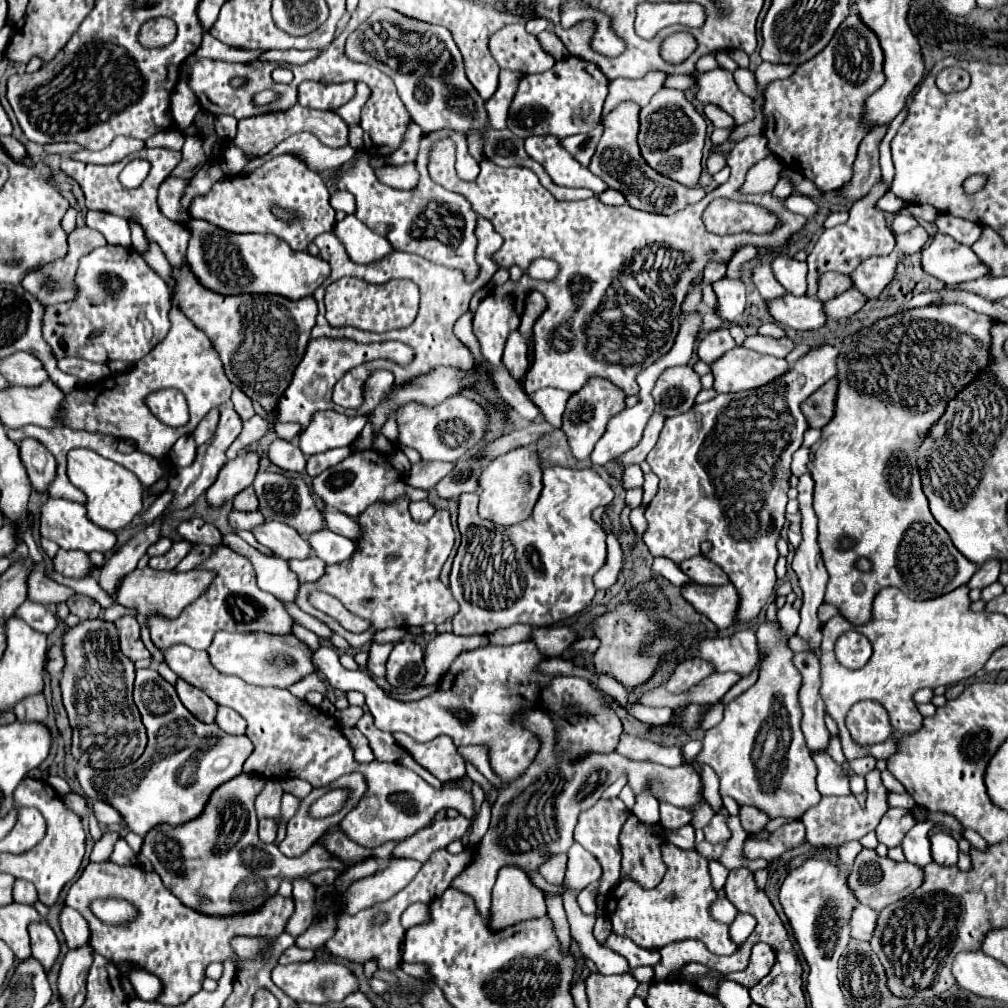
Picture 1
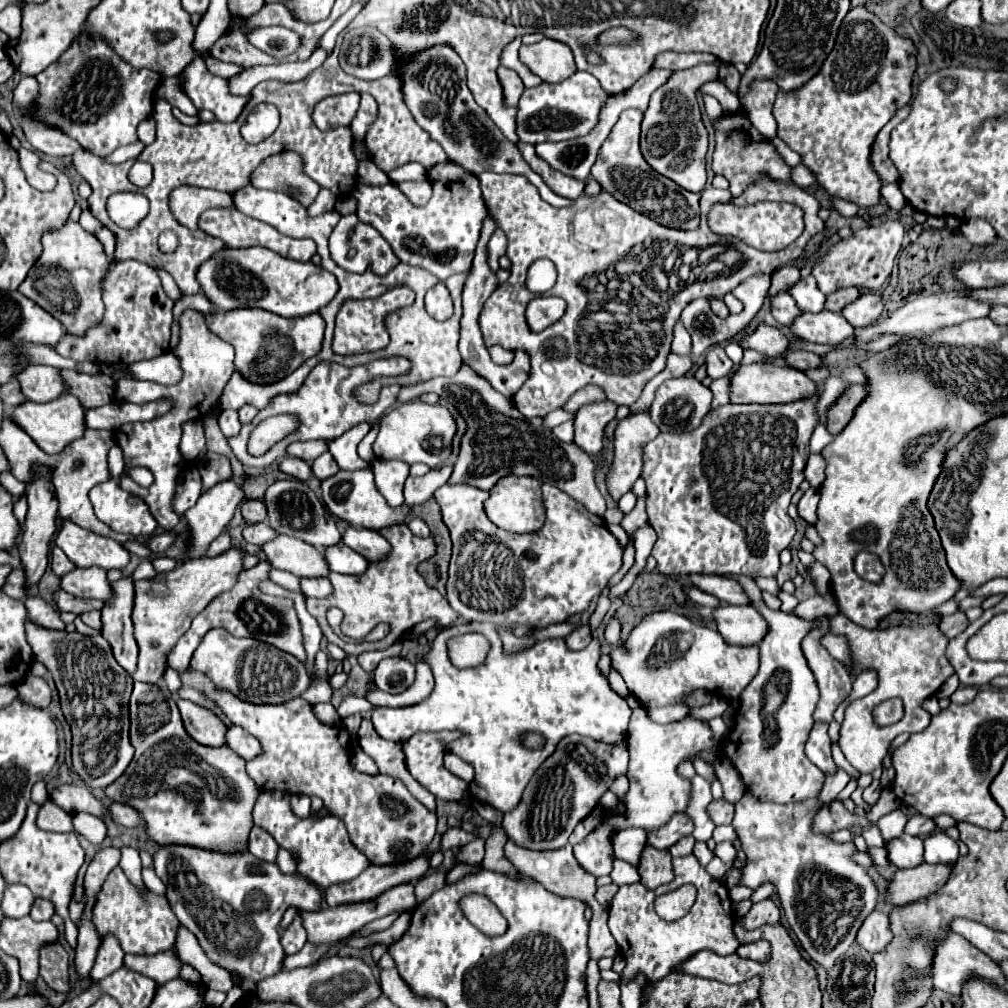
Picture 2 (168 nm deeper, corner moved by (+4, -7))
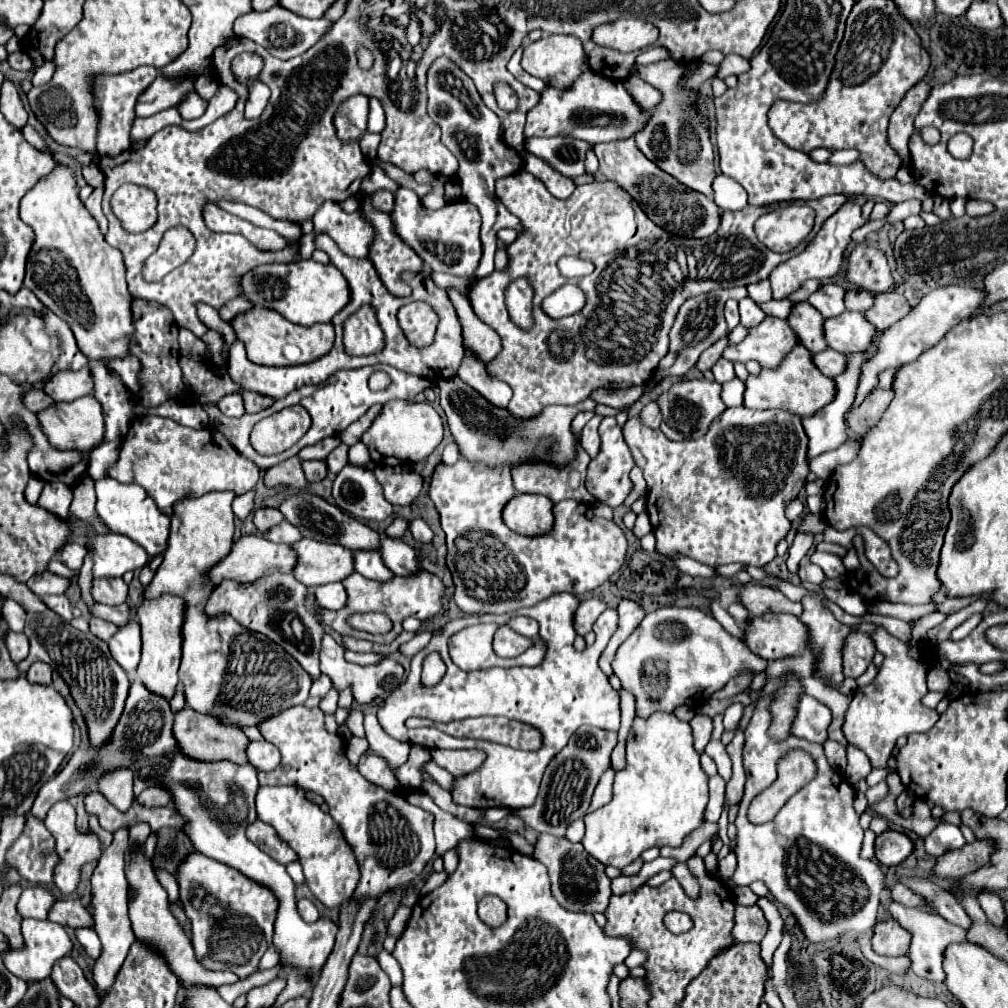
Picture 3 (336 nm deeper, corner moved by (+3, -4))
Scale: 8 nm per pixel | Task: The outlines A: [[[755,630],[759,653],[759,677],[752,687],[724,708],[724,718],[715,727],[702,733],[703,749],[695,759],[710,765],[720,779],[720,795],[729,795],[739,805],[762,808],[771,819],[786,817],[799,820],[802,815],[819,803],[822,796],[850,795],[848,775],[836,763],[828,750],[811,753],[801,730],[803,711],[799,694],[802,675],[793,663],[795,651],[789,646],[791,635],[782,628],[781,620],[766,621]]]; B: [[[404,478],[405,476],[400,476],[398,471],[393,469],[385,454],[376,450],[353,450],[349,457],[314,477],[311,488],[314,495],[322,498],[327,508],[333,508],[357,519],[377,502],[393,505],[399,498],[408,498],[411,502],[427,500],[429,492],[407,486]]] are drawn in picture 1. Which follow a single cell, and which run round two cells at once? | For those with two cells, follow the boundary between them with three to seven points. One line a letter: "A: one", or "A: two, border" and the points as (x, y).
A: two, border (811, 753), (812, 760), (817, 769), (816, 787), (823, 795)
B: one

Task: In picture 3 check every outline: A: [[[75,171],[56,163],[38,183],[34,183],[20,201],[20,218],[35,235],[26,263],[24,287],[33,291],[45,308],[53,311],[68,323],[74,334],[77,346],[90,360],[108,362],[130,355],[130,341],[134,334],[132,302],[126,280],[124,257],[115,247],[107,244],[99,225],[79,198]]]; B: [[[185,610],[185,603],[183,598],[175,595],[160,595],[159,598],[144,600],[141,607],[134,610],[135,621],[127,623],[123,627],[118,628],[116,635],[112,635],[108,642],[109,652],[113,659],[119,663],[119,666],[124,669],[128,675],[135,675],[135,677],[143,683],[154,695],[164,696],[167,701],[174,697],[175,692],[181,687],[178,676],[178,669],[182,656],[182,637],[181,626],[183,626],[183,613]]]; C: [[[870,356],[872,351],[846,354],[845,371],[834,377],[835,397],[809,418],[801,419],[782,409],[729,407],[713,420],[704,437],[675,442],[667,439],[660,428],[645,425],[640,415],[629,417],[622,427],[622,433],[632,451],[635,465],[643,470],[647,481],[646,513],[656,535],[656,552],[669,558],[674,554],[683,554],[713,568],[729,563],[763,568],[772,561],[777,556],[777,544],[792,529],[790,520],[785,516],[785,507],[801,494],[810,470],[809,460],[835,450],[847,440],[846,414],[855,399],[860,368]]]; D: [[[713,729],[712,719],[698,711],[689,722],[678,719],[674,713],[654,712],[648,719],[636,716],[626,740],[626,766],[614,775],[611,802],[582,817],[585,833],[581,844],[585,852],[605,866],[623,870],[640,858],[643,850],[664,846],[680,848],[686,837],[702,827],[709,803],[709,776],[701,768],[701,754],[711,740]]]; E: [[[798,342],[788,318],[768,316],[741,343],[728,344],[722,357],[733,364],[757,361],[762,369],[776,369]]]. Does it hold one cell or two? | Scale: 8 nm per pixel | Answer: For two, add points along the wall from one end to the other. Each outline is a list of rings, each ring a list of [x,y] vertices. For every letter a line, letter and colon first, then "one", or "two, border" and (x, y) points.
A: one
B: two, border (136, 620), (141, 637), (141, 653), (134, 672), (135, 674)
C: two, border (802, 419), (802, 429), (807, 438), (806, 459), (808, 461)
D: two, border (688, 722), (693, 737), (693, 747), (700, 754)
E: one

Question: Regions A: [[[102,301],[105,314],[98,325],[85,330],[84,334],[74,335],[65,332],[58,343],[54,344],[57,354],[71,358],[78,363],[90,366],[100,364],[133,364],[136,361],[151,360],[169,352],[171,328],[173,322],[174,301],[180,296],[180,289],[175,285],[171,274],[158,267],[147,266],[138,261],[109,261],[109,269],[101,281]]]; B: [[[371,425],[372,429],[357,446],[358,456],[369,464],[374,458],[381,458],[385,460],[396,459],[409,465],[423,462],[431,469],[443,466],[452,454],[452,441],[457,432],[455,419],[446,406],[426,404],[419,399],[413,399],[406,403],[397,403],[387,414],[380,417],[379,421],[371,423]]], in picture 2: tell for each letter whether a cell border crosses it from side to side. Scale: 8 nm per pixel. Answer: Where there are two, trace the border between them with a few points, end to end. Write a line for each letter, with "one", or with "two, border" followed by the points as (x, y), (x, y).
A: two, border (155, 267), (154, 271), (157, 274), (163, 291), (173, 301)
B: two, border (379, 421), (379, 430), (372, 444), (374, 457)

